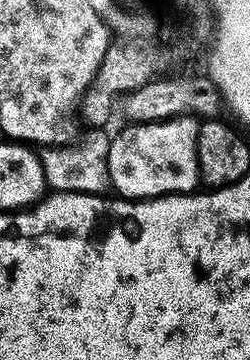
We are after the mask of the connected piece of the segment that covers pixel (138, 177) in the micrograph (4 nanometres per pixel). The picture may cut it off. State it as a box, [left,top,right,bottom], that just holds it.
[109,116,198,200]

